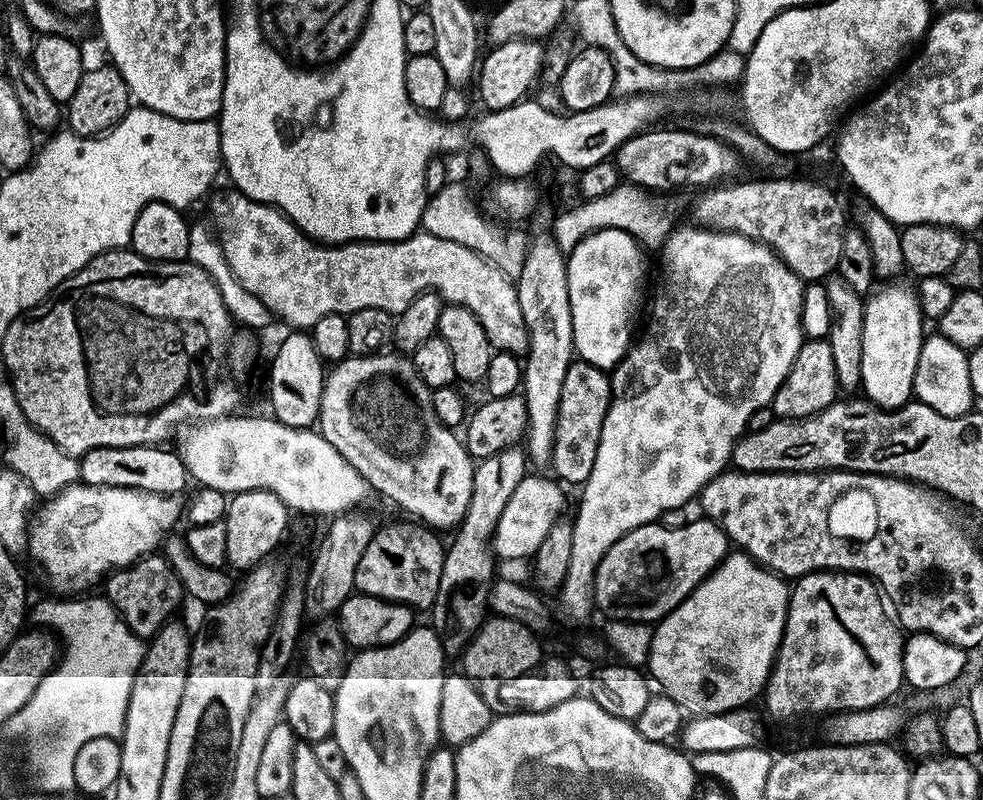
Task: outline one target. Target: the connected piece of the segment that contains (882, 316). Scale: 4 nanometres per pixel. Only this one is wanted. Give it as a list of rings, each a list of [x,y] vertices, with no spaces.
[[[911,287],[884,288],[878,292],[867,297],[864,309],[862,392],[879,408],[902,408],[914,396],[912,387],[918,354],[926,339],[925,321],[922,319],[920,302]]]

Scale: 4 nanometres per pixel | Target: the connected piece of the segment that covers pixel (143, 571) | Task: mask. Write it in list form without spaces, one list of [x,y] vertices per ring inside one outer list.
[[[149,554],[143,560],[111,573],[107,584],[107,599],[111,600],[120,617],[128,624],[128,629],[141,638],[154,635],[175,614],[180,599],[186,596],[178,574],[174,574],[168,561],[160,554]]]

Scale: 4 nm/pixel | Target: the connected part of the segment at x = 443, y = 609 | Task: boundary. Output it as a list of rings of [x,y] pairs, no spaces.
[[[513,446],[495,452],[490,458],[479,461],[472,470],[472,497],[464,519],[455,529],[452,545],[447,545],[442,566],[442,582],[438,582],[438,594],[430,609],[430,627],[440,639],[445,653],[459,653],[472,641],[489,615],[489,589],[493,583],[492,538],[496,535],[496,523],[510,502],[510,494],[518,490],[518,482],[526,475],[526,452]]]

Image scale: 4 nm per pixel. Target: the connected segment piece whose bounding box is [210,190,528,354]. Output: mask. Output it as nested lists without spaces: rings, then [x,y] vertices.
[[[229,190],[220,192],[212,200],[210,223],[220,241],[226,262],[250,294],[254,294],[268,307],[273,317],[285,320],[296,330],[310,330],[318,318],[335,312],[347,314],[363,308],[377,308],[393,314],[406,310],[416,296],[429,290],[438,290],[442,301],[449,304],[461,304],[468,308],[482,322],[493,349],[501,352],[524,354],[528,351],[528,328],[522,318],[522,306],[518,302],[516,285],[496,267],[491,260],[478,255],[474,250],[462,246],[453,240],[443,240],[426,231],[413,234],[404,240],[387,242],[353,242],[351,244],[322,244],[313,242],[296,227],[279,208],[271,204],[259,204],[249,196]]]

